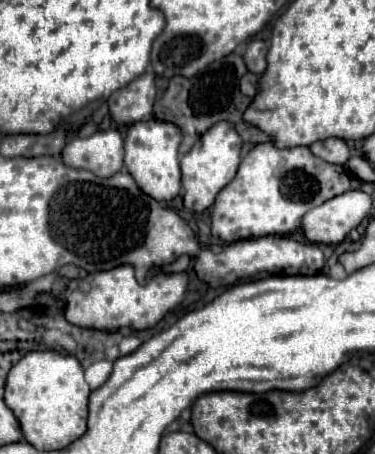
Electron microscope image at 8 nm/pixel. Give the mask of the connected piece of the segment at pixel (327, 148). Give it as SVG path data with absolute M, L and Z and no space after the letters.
M326 139L326 141L318 141L318 143L312 143L310 145L310 151L328 161L328 163L336 163L336 165L344 165L350 157L350 151L348 151L348 145L342 141L342 139Z

